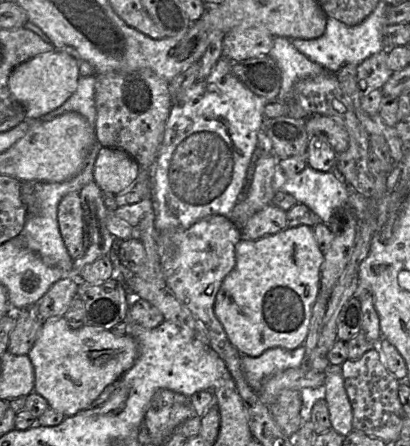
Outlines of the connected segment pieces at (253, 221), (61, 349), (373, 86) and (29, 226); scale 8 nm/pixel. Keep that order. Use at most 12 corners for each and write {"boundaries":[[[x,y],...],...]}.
{"boundaries":[[[270,204],[241,231],[257,240],[287,228],[286,212]],[[61,316],[28,356],[34,392],[68,417],[133,366],[138,344]],[[388,50],[365,59],[357,67],[363,94],[382,89],[393,71]],[[96,141],[82,170],[64,182],[33,185],[36,211],[19,233],[45,264],[72,273],[60,234],[58,204],[94,181],[102,145]]]}

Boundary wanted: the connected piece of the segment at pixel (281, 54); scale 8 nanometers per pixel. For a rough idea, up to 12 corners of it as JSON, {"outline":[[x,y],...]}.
{"outline":[[274,37],[269,55],[281,70],[277,97],[288,102],[300,80],[329,72]]}

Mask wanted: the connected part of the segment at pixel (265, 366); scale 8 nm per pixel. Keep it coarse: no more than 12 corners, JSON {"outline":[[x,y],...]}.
{"outline":[[305,347],[242,355],[249,386],[258,393],[270,376],[301,367]]}

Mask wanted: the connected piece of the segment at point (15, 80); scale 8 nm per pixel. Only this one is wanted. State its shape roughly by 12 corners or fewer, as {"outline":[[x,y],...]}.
{"outline":[[54,49],[9,74],[25,120],[75,91],[79,61]]}

